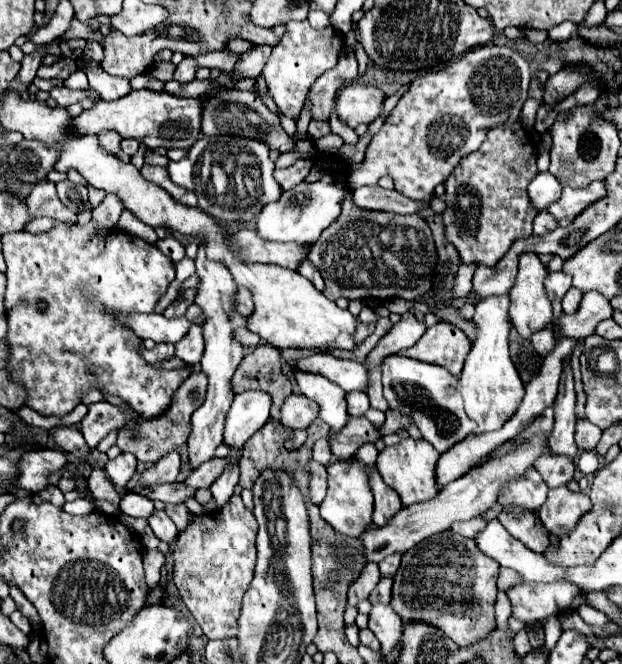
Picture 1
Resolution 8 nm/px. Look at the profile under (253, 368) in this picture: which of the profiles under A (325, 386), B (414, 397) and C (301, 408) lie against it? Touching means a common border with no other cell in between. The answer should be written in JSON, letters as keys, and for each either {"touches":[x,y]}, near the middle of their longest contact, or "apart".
{"A":{"touches":[292,381]},"B":"apart","C":{"touches":[282,403]}}

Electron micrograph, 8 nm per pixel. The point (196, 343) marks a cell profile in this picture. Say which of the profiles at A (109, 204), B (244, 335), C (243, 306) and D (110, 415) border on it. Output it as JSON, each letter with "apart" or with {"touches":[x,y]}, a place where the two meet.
{"A":"apart","B":"apart","C":"apart","D":"apart"}

